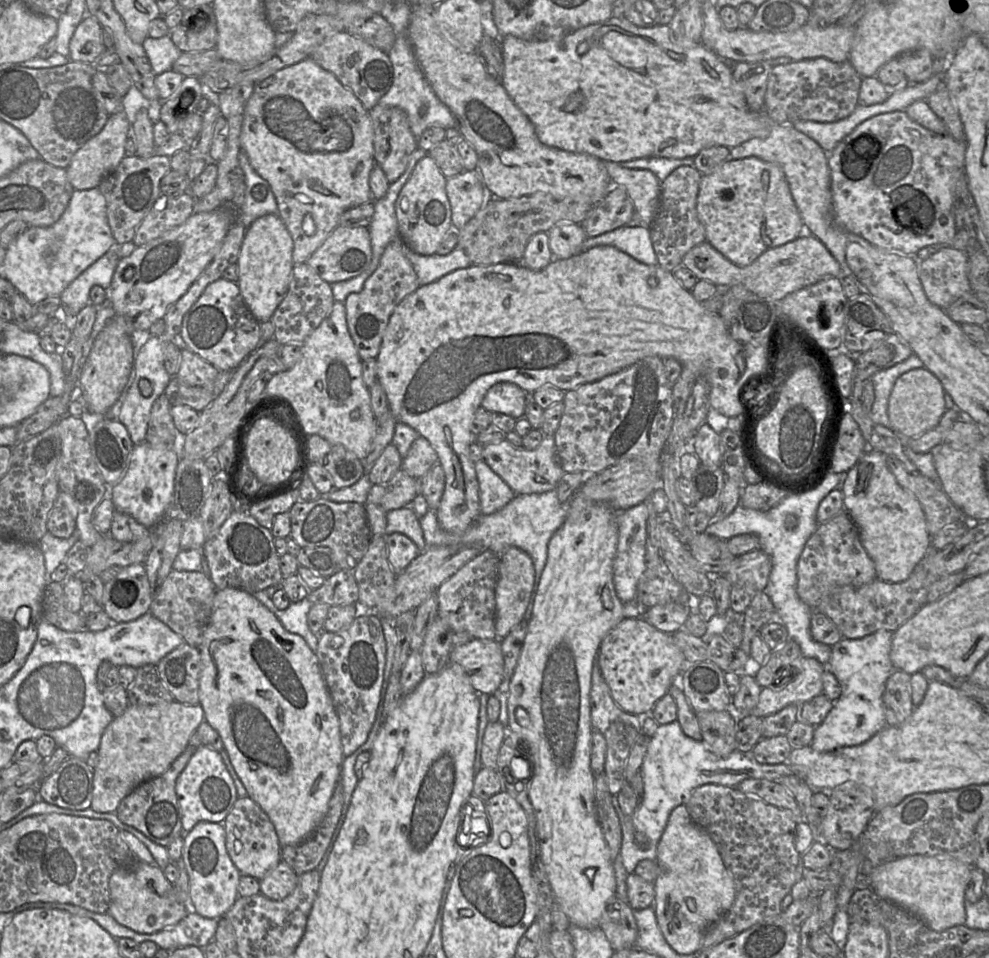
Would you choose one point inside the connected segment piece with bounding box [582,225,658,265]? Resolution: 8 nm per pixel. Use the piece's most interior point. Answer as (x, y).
(636, 241)

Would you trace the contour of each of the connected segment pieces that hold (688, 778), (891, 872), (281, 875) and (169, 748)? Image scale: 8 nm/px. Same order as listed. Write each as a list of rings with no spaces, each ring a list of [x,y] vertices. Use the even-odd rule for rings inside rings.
[[[673,721],[658,725],[650,738],[647,752],[644,756],[640,773],[644,784],[642,800],[631,816],[625,816],[621,811],[618,800],[611,797],[611,803],[619,818],[622,830],[620,857],[627,874],[634,873],[635,867],[641,860],[656,861],[657,844],[663,834],[671,811],[684,804],[692,791],[704,784],[717,784],[727,787],[737,787],[746,779],[779,780],[784,776],[794,775],[790,764],[760,764],[750,753],[733,751],[727,757],[715,755],[703,741],[696,741],[686,736],[679,724]],[[641,833],[647,837],[648,848],[639,848],[635,844],[635,836]]]
[[[907,855],[871,870],[869,888],[918,917],[931,930],[942,932],[966,921],[965,891],[972,867],[951,856]]]
[[[283,860],[260,880],[260,893],[267,898],[280,901],[293,892],[298,875]]]
[[[176,700],[156,705],[133,705],[119,717],[114,717],[105,729],[97,750],[99,762],[93,769],[93,796],[91,809],[100,813],[115,812],[122,801],[141,783],[163,774],[184,752],[190,737],[205,721],[204,710],[200,704],[183,704]]]

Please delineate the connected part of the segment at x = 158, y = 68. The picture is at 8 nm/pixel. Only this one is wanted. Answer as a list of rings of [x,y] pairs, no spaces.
[[[169,35],[161,38],[147,37],[142,43],[142,47],[155,75],[170,71],[182,53]]]

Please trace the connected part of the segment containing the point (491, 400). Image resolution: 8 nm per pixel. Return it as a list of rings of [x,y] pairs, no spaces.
[[[498,382],[487,391],[481,407],[488,412],[498,412],[520,419],[525,415],[531,395],[514,383]]]

